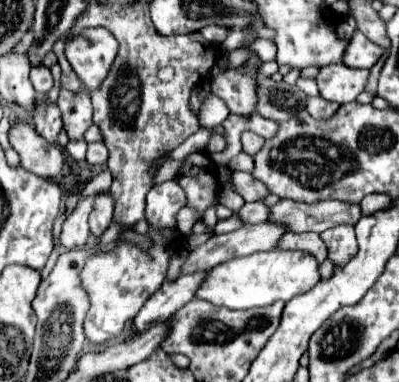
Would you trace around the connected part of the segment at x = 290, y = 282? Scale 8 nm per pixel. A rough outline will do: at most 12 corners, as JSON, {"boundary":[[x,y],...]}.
{"boundary":[[271,249],[209,269],[217,307],[287,303],[319,283],[315,257]]}

